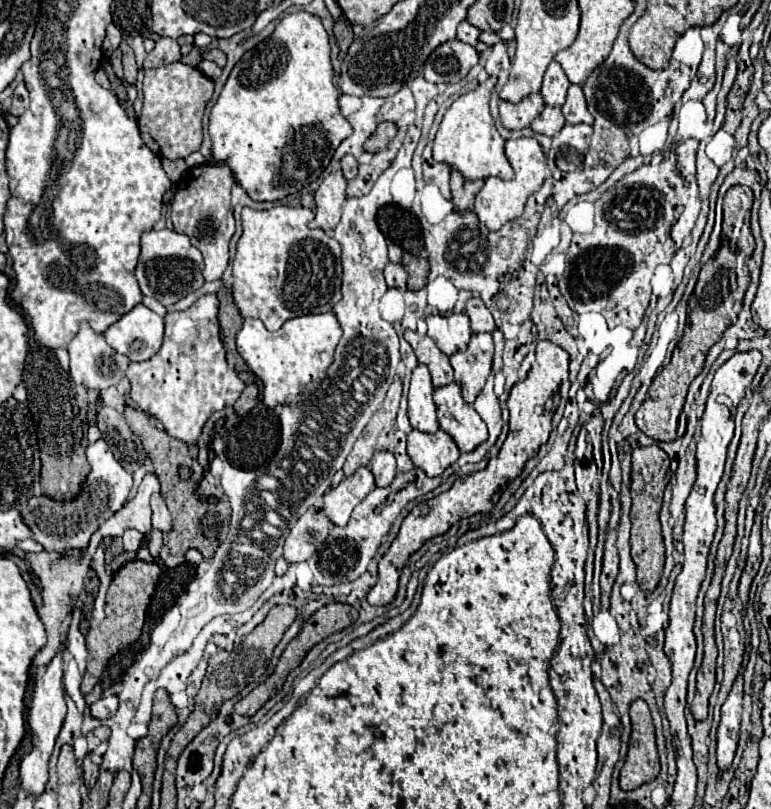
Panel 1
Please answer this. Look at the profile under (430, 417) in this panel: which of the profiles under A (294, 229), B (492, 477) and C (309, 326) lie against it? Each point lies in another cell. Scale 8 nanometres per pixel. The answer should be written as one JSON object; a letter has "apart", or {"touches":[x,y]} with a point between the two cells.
{"A":"apart","B":"apart","C":"apart"}

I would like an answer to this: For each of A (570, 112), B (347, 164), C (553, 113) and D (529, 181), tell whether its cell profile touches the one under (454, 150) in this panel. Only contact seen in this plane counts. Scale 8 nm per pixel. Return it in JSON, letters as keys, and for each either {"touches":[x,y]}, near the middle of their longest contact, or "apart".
{"A":"apart","B":"apart","C":"apart","D":{"touches":[508,162]}}

